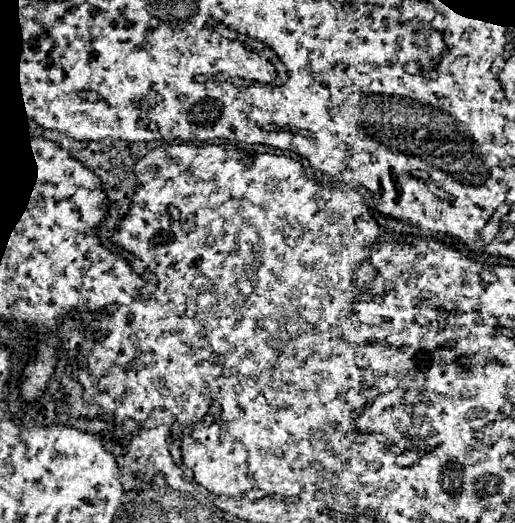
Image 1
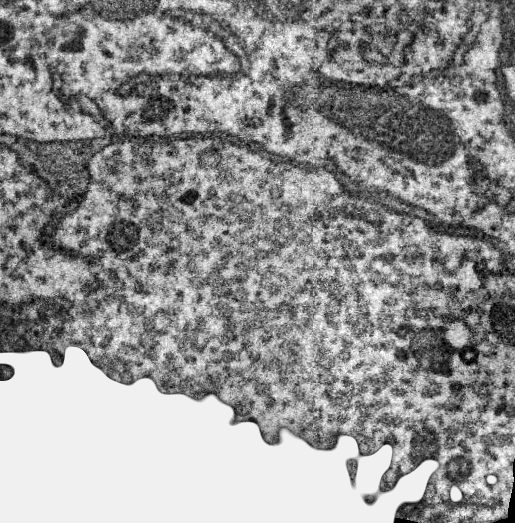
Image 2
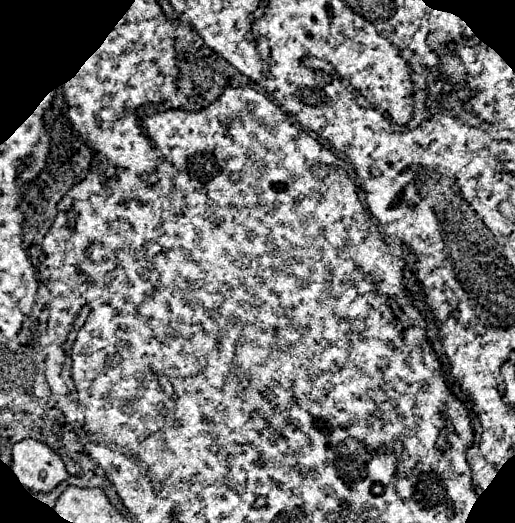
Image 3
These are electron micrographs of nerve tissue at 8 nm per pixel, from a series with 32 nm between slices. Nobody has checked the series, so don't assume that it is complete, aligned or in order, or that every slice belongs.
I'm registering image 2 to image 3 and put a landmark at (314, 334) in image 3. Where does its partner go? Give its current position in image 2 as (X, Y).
(317, 283)

